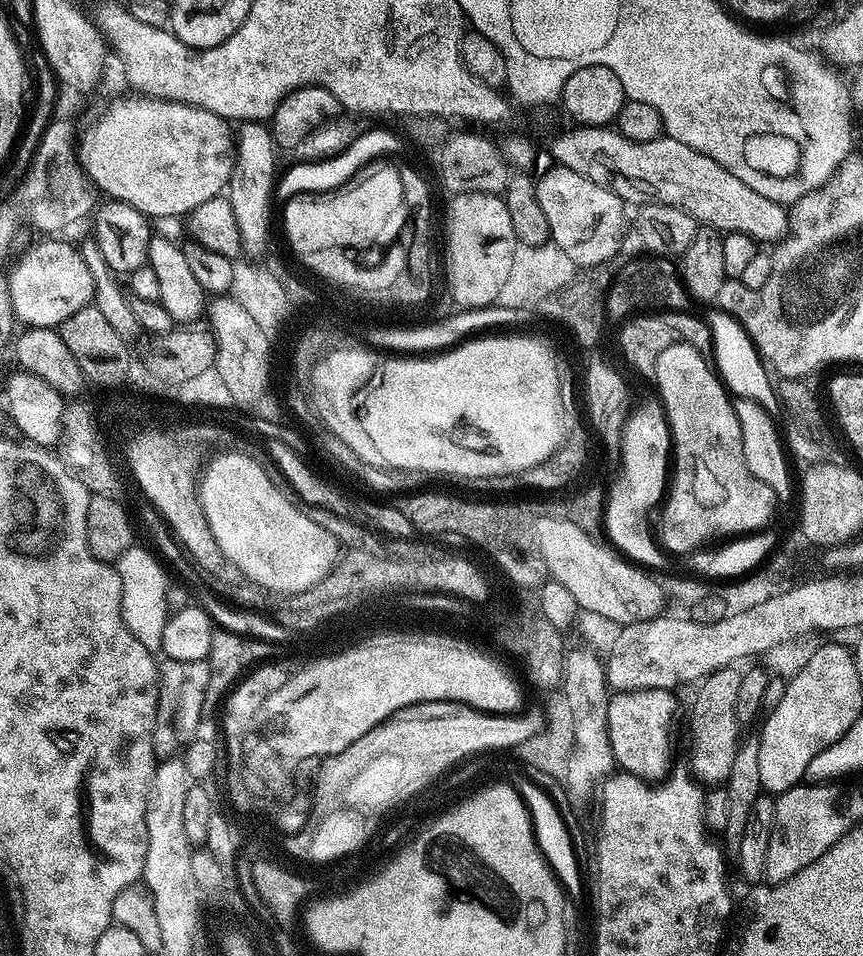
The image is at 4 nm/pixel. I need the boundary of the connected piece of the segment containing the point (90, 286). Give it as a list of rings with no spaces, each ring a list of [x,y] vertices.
[[[46,238],[24,253],[8,276],[8,291],[15,319],[31,328],[56,328],[71,314],[89,307],[95,299],[96,283],[83,253],[62,238]]]

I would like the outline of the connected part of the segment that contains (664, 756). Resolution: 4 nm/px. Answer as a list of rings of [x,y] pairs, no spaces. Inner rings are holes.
[[[640,688],[637,692],[616,692],[608,702],[608,733],[617,765],[641,780],[660,782],[673,771],[672,723],[676,700],[666,688]]]

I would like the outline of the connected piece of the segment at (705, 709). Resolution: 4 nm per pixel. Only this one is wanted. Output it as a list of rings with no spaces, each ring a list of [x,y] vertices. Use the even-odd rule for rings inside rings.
[[[736,666],[719,668],[717,672],[705,676],[699,687],[695,689],[697,692],[696,701],[692,704],[692,769],[690,772],[701,785],[723,785],[730,778],[736,751],[742,743],[742,735],[740,736],[742,726],[736,717],[741,675],[741,669]]]

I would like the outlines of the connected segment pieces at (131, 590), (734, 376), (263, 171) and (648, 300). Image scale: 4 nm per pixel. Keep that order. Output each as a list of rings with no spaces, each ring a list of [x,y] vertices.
[[[139,546],[127,548],[115,561],[114,567],[118,578],[122,578],[122,618],[126,622],[126,630],[130,630],[130,634],[134,634],[134,638],[138,638],[149,652],[156,654],[160,652],[162,630],[166,630],[170,615],[170,591],[165,565],[151,554]]]
[[[713,309],[707,318],[704,318],[704,324],[709,331],[711,351],[714,350],[714,366],[724,386],[735,397],[758,402],[768,413],[777,413],[780,408],[779,396],[776,394],[773,381],[770,382],[771,375],[768,373],[767,365],[759,357],[748,332],[736,317],[723,309]]]
[[[244,122],[239,128],[234,140],[232,175],[226,181],[226,195],[234,212],[234,222],[237,223],[241,253],[245,257],[260,258],[268,248],[268,235],[272,232],[272,202],[278,181],[278,148],[267,123]]]
[[[644,254],[632,260],[613,278],[605,297],[605,310],[609,321],[623,322],[637,314],[658,312],[684,312],[690,304],[688,290],[681,273],[671,259],[659,254]]]

